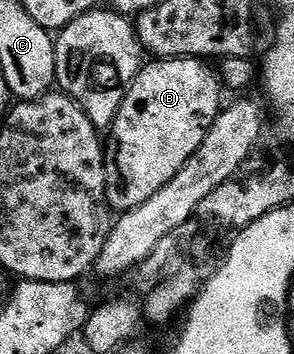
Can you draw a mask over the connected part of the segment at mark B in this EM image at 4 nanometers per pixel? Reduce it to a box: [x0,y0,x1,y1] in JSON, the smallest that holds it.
[105,58,221,214]

